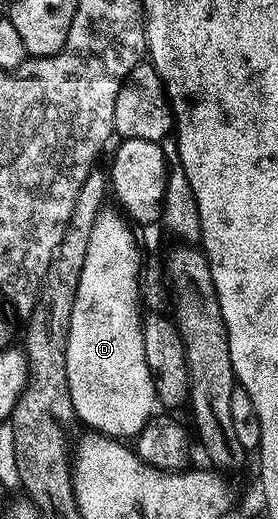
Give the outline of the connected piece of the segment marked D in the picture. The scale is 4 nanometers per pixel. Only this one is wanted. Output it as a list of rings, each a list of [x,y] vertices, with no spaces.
[[[110,207],[103,208],[102,214],[96,219],[96,227],[92,227],[92,239],[88,239],[88,256],[84,259],[84,271],[80,271],[80,287],[76,291],[72,323],[68,331],[68,391],[72,395],[75,418],[91,425],[95,434],[115,439],[134,439],[155,416],[159,403],[152,375],[148,371],[148,359],[144,359],[143,316],[138,313],[138,272],[143,254],[138,253],[138,241],[133,233],[135,230],[115,213]]]

